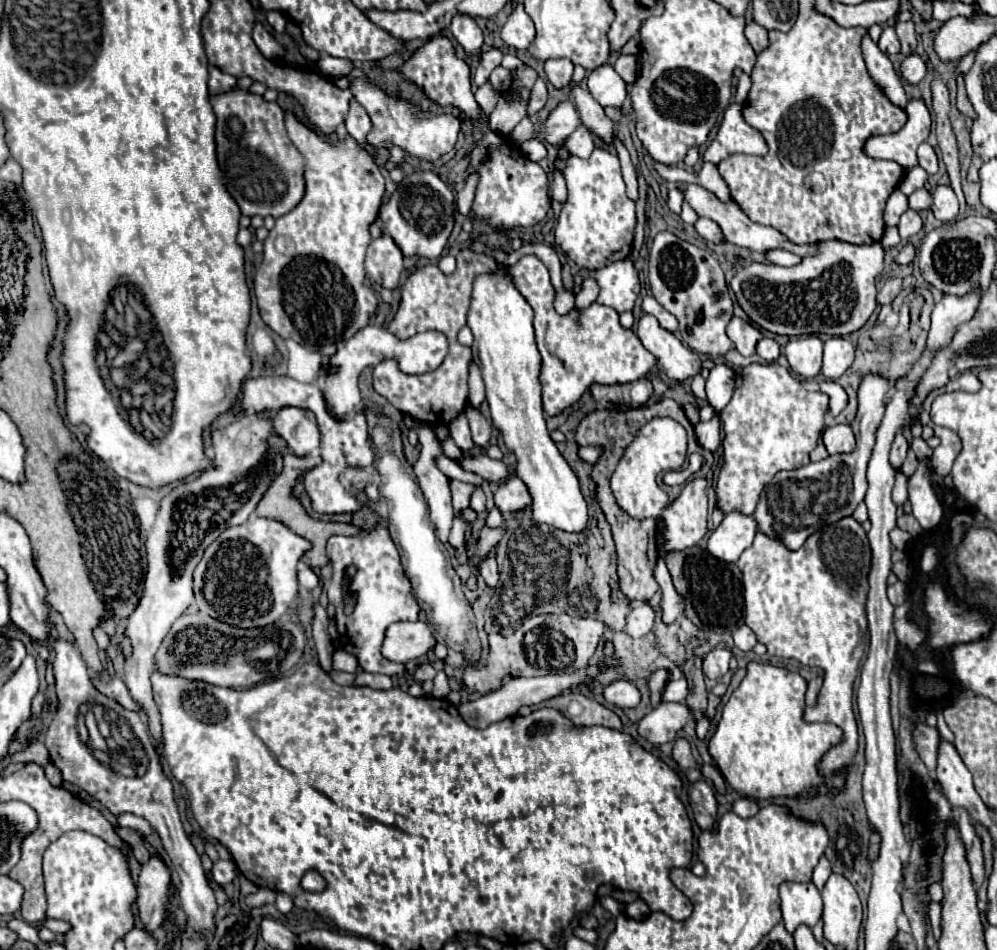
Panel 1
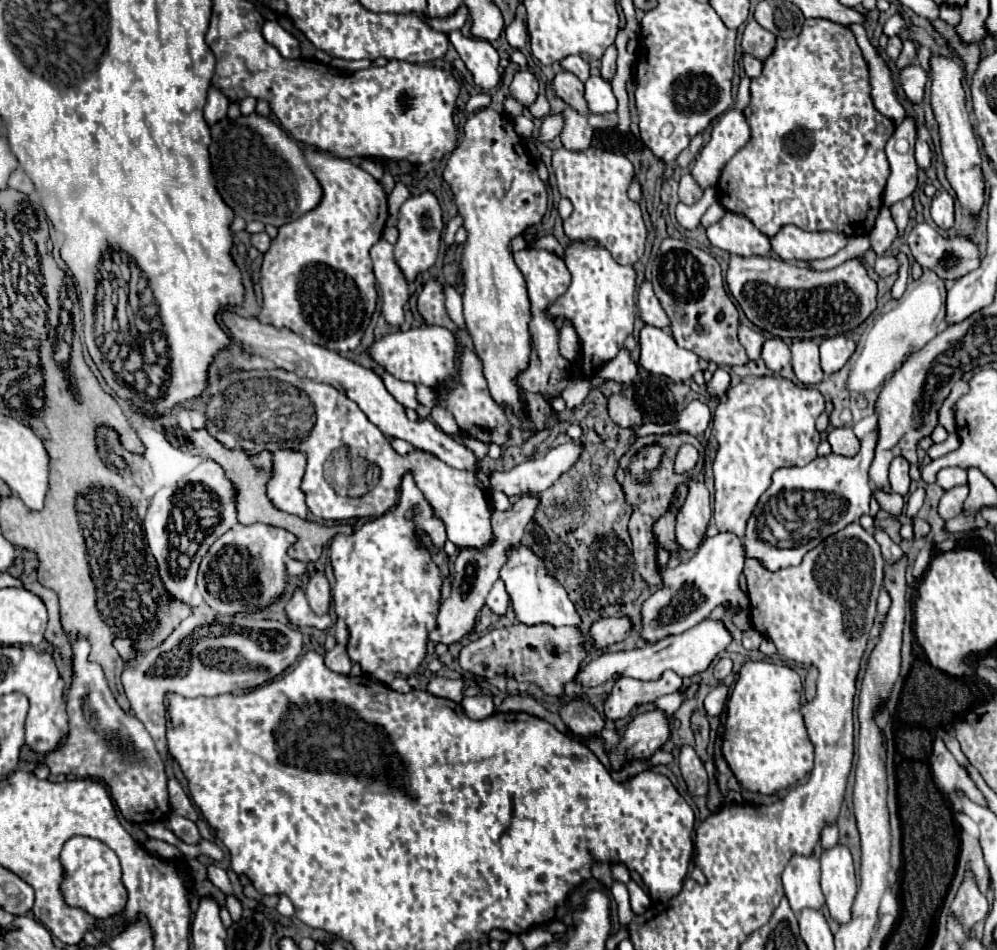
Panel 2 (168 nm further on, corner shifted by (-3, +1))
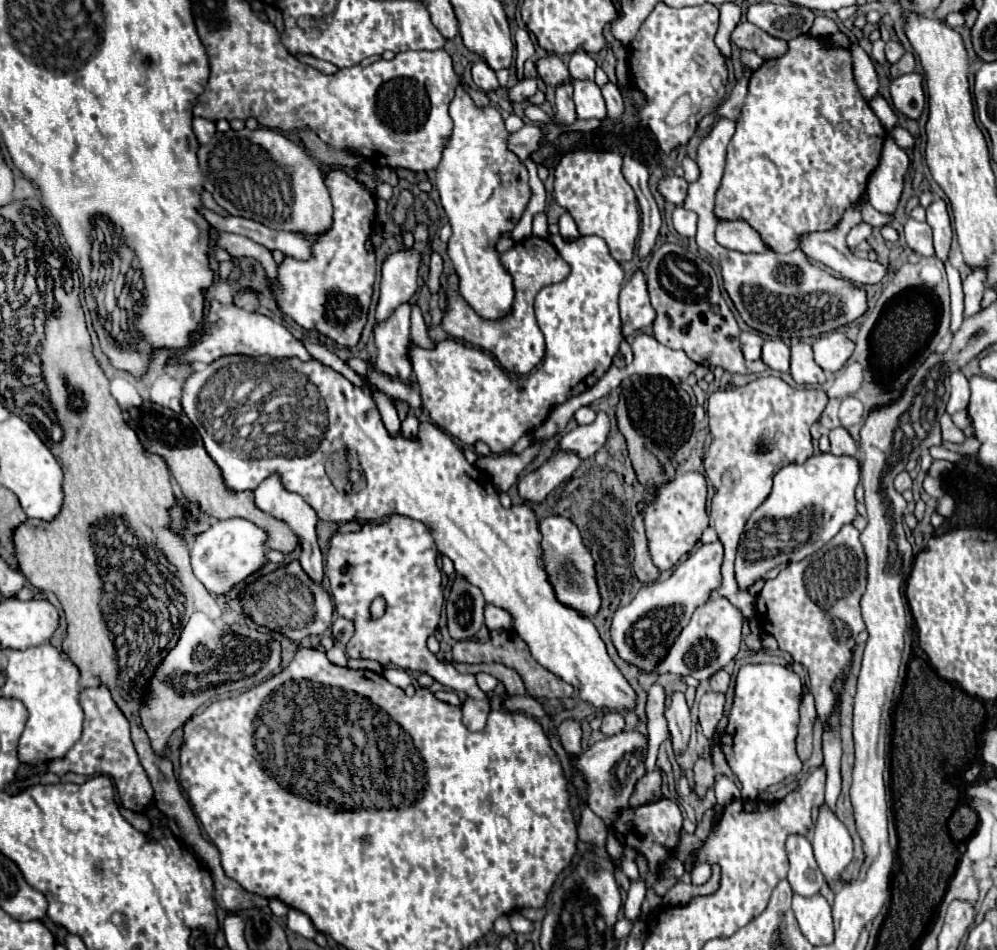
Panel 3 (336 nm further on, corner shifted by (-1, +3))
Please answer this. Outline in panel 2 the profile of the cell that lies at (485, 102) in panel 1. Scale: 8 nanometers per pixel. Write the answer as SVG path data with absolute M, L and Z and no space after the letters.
M454 31L450 33L450 43L456 47L480 89L490 91L500 83L498 53L488 41L474 41L474 37L464 37L460 31Z

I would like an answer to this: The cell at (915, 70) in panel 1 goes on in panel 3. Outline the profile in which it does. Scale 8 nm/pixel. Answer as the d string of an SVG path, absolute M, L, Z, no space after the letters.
M906 73L896 77L890 85L894 107L910 119L918 119L926 103L922 81L924 77L920 73Z

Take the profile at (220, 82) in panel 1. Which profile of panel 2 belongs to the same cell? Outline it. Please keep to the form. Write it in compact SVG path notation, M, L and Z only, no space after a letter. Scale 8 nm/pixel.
M210 87L208 99L206 99L206 107L204 107L204 119L206 119L206 123L212 127L214 123L226 119L228 105L230 105L230 101L226 101L226 97L222 97L222 93L218 93L218 89Z

